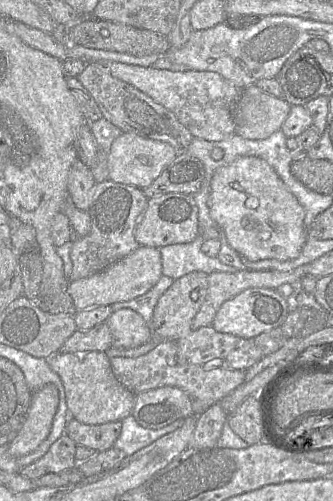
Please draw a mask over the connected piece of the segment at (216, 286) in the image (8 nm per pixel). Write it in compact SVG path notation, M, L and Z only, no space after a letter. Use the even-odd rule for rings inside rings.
M308 265L280 272L277 270L241 270L235 273L214 272L208 275L205 299L191 323L191 330L212 326L221 305L249 288L279 289L301 280L308 273Z

